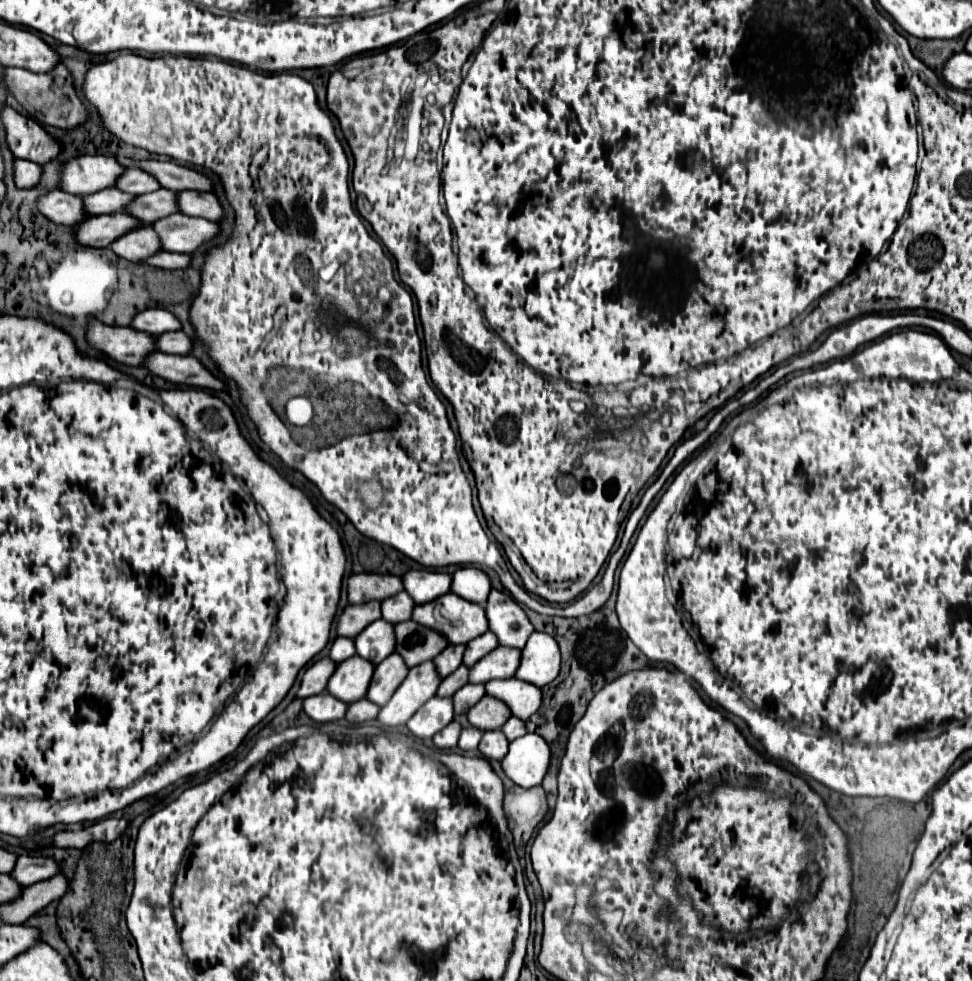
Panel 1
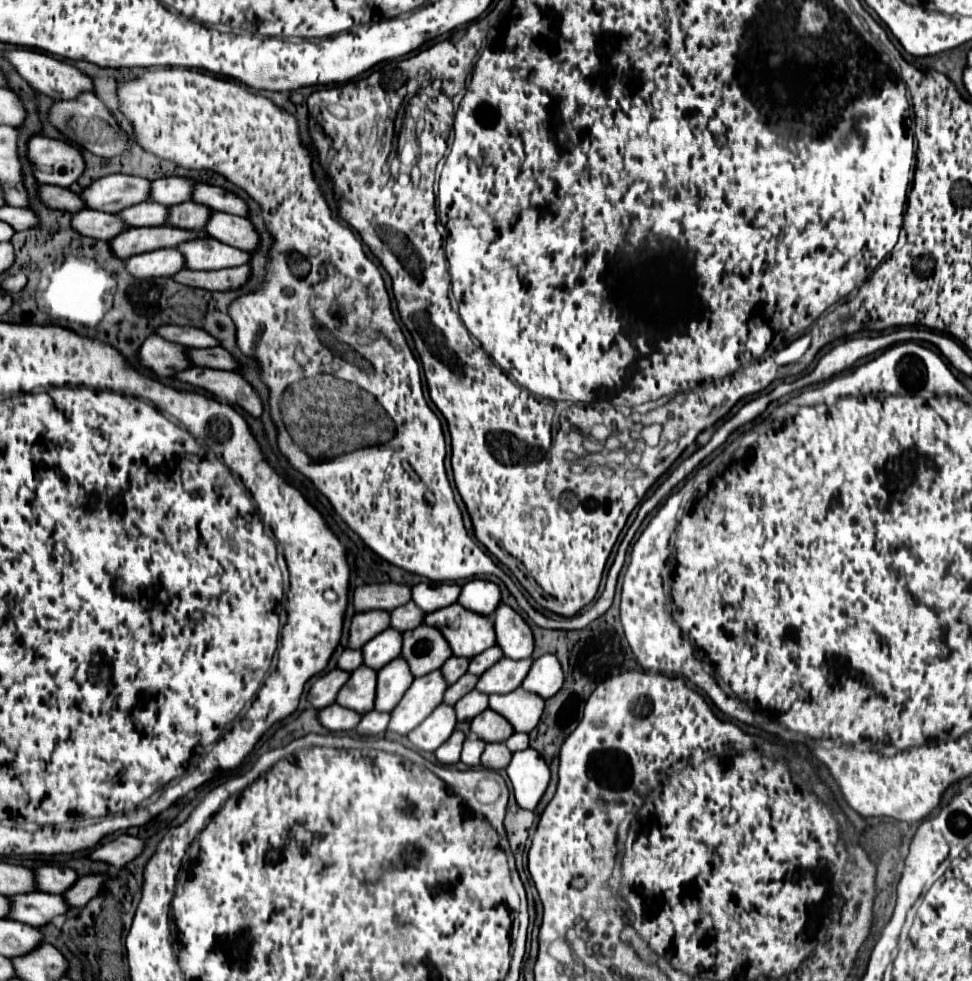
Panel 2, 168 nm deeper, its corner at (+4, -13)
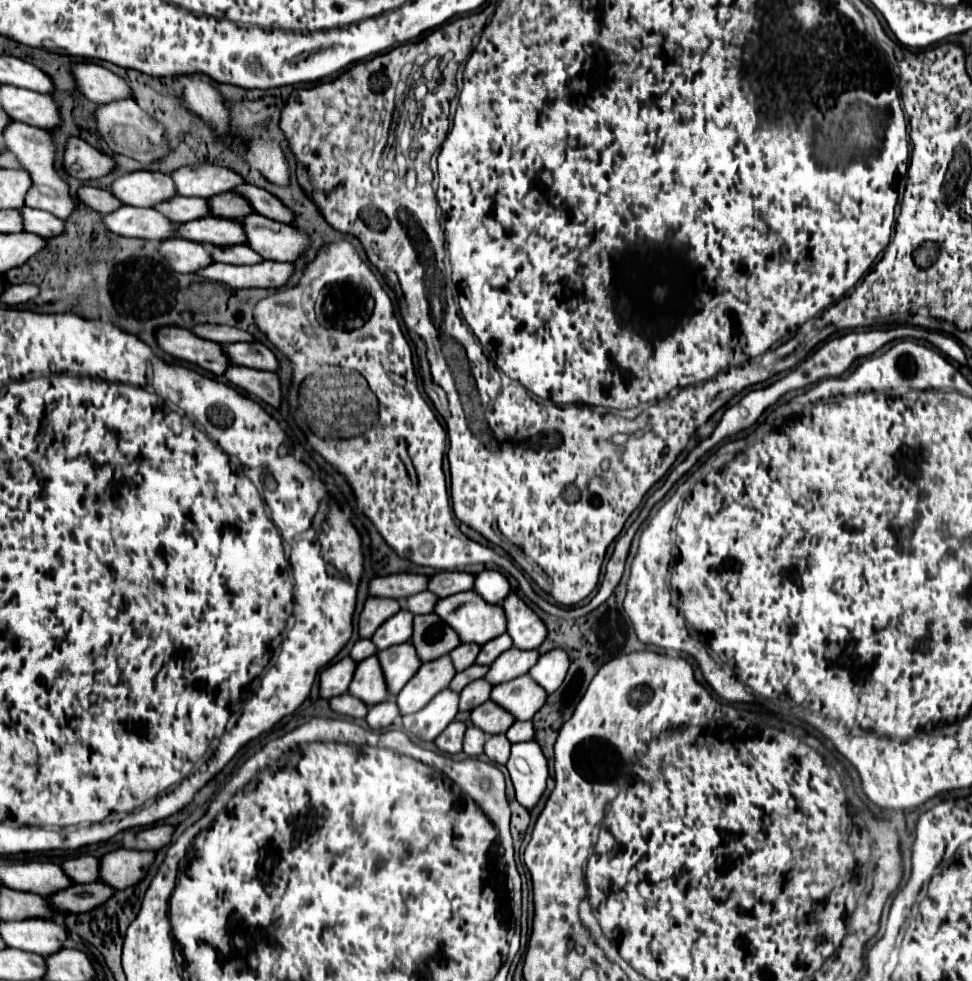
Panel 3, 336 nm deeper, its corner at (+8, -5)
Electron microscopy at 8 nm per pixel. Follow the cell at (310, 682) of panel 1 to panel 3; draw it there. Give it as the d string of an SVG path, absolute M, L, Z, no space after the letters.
M342 658L336 664L326 666L320 672L320 698L332 698L340 696L348 690L348 684L352 680L352 674L356 670L356 664L352 658Z

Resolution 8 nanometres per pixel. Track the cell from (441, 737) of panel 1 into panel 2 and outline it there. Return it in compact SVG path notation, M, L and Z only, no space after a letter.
M454 730L452 736L448 738L448 742L444 742L444 746L440 746L440 750L436 750L438 762L442 762L442 764L456 764L460 760L464 738L466 736L460 730Z

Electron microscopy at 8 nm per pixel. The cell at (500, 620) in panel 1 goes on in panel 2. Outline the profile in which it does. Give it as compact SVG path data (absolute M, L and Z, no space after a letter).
M500 604L494 614L498 646L502 648L504 656L512 660L530 658L534 652L534 634L526 620L506 604Z

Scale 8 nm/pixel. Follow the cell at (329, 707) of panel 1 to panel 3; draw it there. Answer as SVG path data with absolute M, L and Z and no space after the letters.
M350 694L330 698L330 708L334 712L338 712L342 716L350 716L350 718L364 718L364 714L368 712L368 706Z

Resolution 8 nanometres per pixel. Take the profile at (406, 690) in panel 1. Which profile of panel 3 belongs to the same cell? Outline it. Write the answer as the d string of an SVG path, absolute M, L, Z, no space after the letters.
M450 656L422 664L420 670L412 676L412 680L396 696L400 716L422 710L440 690L448 688L454 674L456 674L456 670L452 666Z

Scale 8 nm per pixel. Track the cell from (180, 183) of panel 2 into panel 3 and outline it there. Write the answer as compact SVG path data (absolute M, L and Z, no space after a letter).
M196 164L174 170L172 182L178 196L208 198L212 194L232 190L232 186L236 186L236 182L244 182L244 178L228 168L212 164Z

